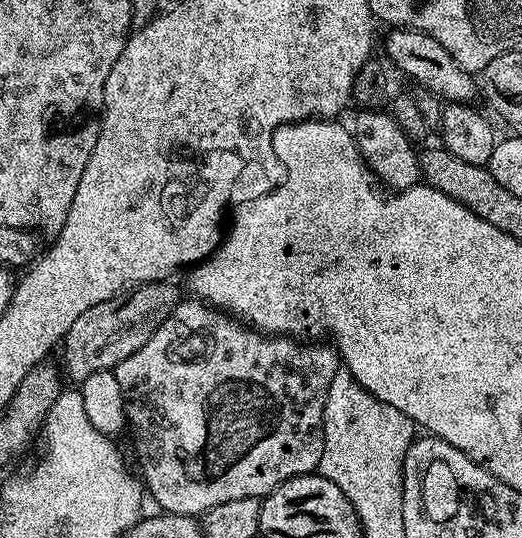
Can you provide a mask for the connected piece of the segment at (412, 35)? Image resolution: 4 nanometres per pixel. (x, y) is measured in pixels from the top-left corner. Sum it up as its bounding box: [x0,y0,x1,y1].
[386,27,475,103]

